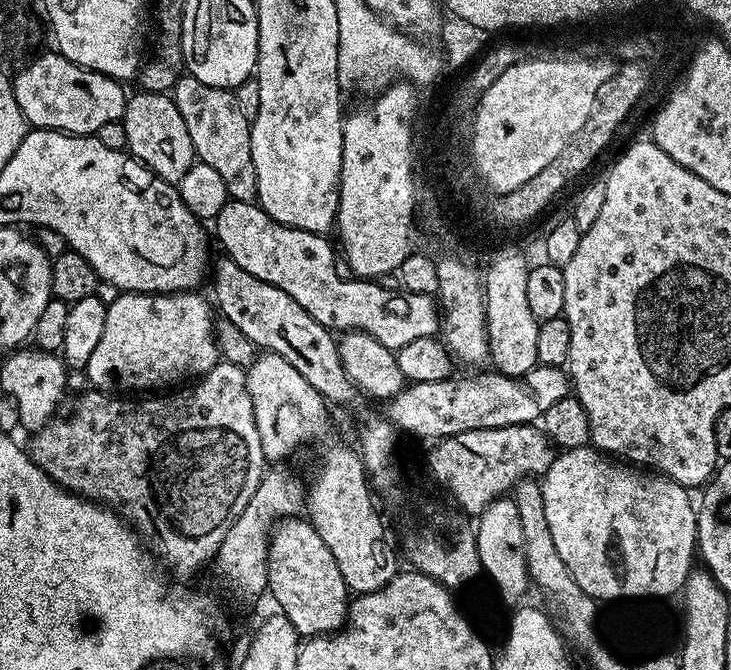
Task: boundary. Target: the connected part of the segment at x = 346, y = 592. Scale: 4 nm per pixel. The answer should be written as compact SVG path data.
M290 516L272 529L268 543L268 592L300 638L338 632L348 618L350 589L342 578L342 570L338 570L338 562L334 562L334 554L330 554L318 530L300 516Z

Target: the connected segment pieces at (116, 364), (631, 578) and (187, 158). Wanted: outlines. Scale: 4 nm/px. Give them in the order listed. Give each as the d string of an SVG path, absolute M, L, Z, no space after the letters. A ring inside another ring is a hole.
M193 290L175 294L120 292L115 296L114 302L107 304L102 339L90 354L86 375L93 385L89 385L96 390L148 394L205 376L222 355L217 348L213 305L200 294Z
M591 446L561 451L542 477L542 502L546 502L546 522L550 522L554 546L558 546L558 554L562 554L574 582L597 602L639 601L683 589L684 579L694 567L692 556L694 560L698 552L697 509L688 496L689 489L678 482L617 462Z
M136 90L133 96L131 93L124 101L123 124L127 151L147 166L156 179L177 185L196 160L196 151L190 142L186 122L182 122L182 114L178 114L178 106L171 95L143 90Z

